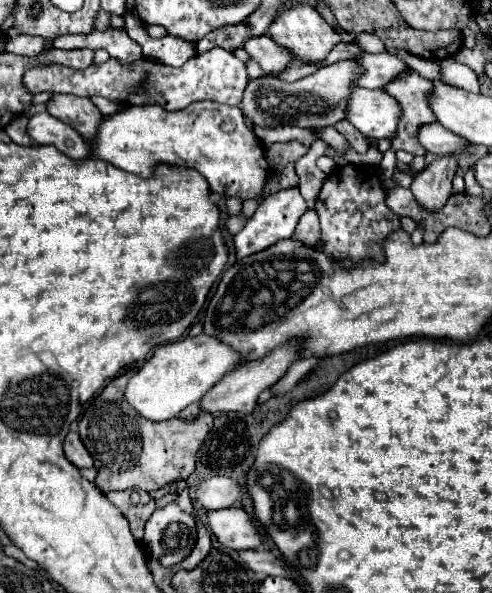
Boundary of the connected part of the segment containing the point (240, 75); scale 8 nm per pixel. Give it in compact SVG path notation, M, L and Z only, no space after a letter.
M214 47L204 55L194 55L188 59L180 69L152 61L152 59L138 59L132 63L120 63L118 59L108 59L102 65L90 65L86 69L72 69L66 65L50 63L50 65L34 65L24 71L22 85L28 93L72 93L78 97L92 97L100 95L112 99L116 103L126 105L146 105L158 103L168 111L186 109L194 101L212 99L218 103L236 105L242 99L244 83L248 83L246 67L240 59L236 59L230 51Z

